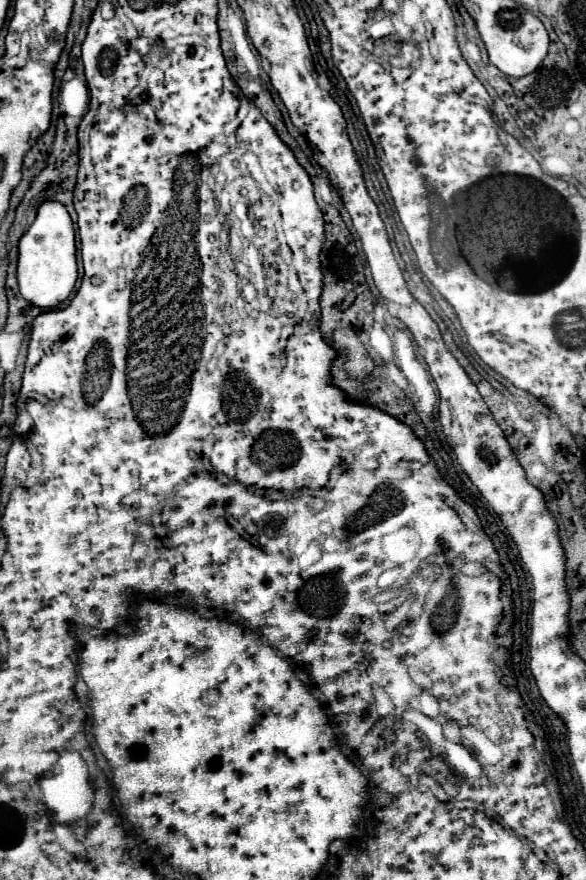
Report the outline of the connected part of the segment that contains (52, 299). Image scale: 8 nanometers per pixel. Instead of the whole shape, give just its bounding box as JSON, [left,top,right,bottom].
[18,201,76,309]

